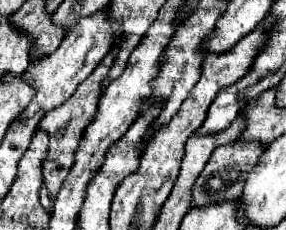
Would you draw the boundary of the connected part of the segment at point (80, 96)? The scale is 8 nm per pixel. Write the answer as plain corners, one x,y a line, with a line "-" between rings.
111,49
103,57
103,61
95,67
95,71
77,87
75,95
71,95
71,99
67,99
67,103
63,103
63,107
57,107
55,111
47,111
43,115
43,119
39,121
39,125
37,125
37,131
47,131
47,135
49,135
47,159
43,161
43,183
45,183
45,187
51,193
53,199
59,193
59,187
63,185
63,179
69,173
69,167
73,165
73,151
77,149
81,133
97,111
97,101
101,97
101,85
103,85
103,79
107,77
107,71
111,69
113,57
115,57
115,49

